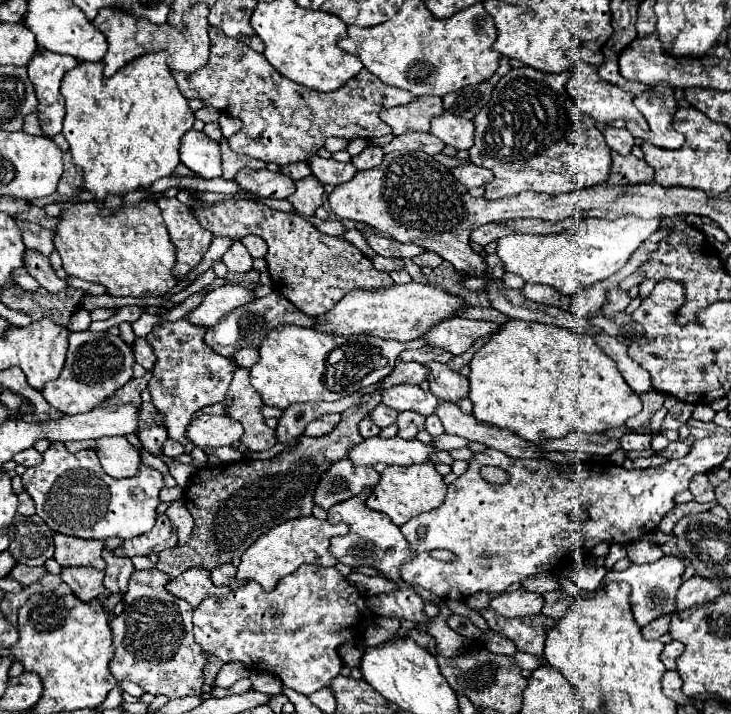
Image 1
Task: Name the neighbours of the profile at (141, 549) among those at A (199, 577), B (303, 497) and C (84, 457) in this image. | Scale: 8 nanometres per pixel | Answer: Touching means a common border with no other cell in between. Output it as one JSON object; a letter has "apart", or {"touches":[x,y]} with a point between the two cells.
{"A":"apart","B":{"touches":[166,549]},"C":{"touches":[145,531]}}

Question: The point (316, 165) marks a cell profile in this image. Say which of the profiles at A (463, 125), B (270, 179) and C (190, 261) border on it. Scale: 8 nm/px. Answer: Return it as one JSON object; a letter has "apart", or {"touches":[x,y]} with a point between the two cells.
{"A":"apart","B":"apart","C":"apart"}

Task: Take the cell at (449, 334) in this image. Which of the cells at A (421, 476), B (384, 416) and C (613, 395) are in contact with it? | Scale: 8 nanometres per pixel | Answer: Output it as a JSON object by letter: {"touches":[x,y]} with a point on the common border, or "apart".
{"A":"apart","B":"apart","C":{"touches":[494,332]}}

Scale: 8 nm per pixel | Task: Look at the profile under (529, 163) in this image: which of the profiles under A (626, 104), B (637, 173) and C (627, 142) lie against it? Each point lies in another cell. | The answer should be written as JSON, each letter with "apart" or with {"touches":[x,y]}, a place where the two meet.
{"A":{"touches":[573,99]},"B":{"touches":[610,166]},"C":{"touches":[606,142]}}

